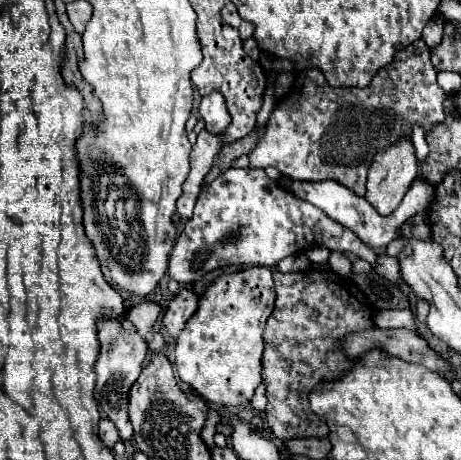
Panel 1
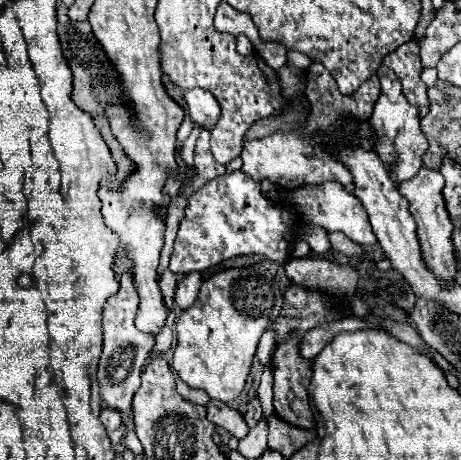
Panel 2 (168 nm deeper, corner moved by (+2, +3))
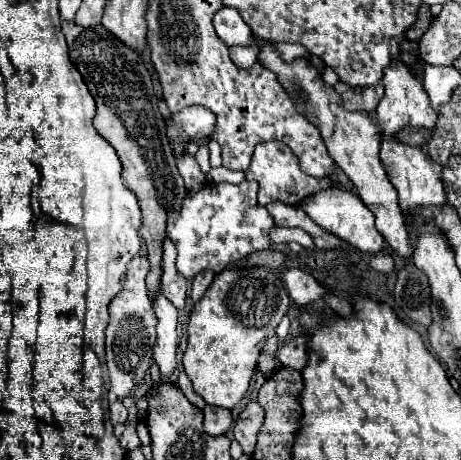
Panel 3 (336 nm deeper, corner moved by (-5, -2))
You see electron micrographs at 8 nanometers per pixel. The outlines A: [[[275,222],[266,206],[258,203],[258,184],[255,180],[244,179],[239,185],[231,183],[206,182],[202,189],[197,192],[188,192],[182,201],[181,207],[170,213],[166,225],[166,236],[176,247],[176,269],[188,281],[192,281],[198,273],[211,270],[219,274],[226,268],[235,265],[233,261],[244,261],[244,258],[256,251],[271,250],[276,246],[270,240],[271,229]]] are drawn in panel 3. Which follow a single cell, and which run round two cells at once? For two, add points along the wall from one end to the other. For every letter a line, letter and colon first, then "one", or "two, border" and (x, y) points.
A: one

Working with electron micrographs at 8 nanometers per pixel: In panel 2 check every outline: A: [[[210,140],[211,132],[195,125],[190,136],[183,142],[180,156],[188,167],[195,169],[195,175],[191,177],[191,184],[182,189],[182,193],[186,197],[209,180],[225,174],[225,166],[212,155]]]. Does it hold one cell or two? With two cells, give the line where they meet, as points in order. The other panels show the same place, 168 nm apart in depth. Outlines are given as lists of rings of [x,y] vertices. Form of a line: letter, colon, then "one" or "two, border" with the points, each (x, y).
A: two, border (203, 129), (195, 141), (193, 167)

